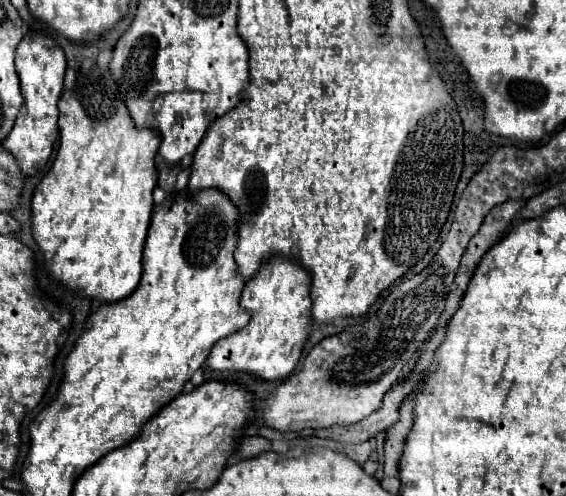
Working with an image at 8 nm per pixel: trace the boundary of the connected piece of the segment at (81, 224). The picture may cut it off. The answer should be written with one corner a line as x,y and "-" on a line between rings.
115,33
95,43
99,47
97,59
83,59
73,89
63,93
59,103
61,145
49,173
35,187
31,199
31,235
43,253
45,271
69,291
87,295
99,303
117,303
129,297
141,281
141,253
153,213
153,189
157,185
155,155
159,135
151,129
135,129
125,103
115,95
119,91
109,73

